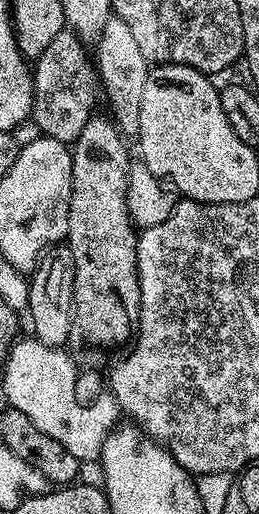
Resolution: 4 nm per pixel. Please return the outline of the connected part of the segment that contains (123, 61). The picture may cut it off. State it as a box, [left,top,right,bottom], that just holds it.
[94,16,150,137]

